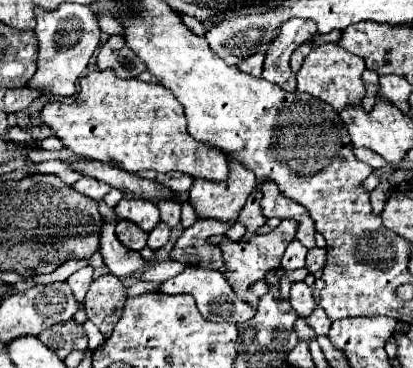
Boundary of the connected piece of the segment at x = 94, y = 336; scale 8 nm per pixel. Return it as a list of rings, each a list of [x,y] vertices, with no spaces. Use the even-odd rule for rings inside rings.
[[[87,321],[83,327],[85,327],[85,333],[87,333],[87,337],[89,337],[89,349],[95,351],[95,349],[101,345],[101,341],[105,341],[105,337],[101,335],[101,331],[99,331],[91,321]]]

